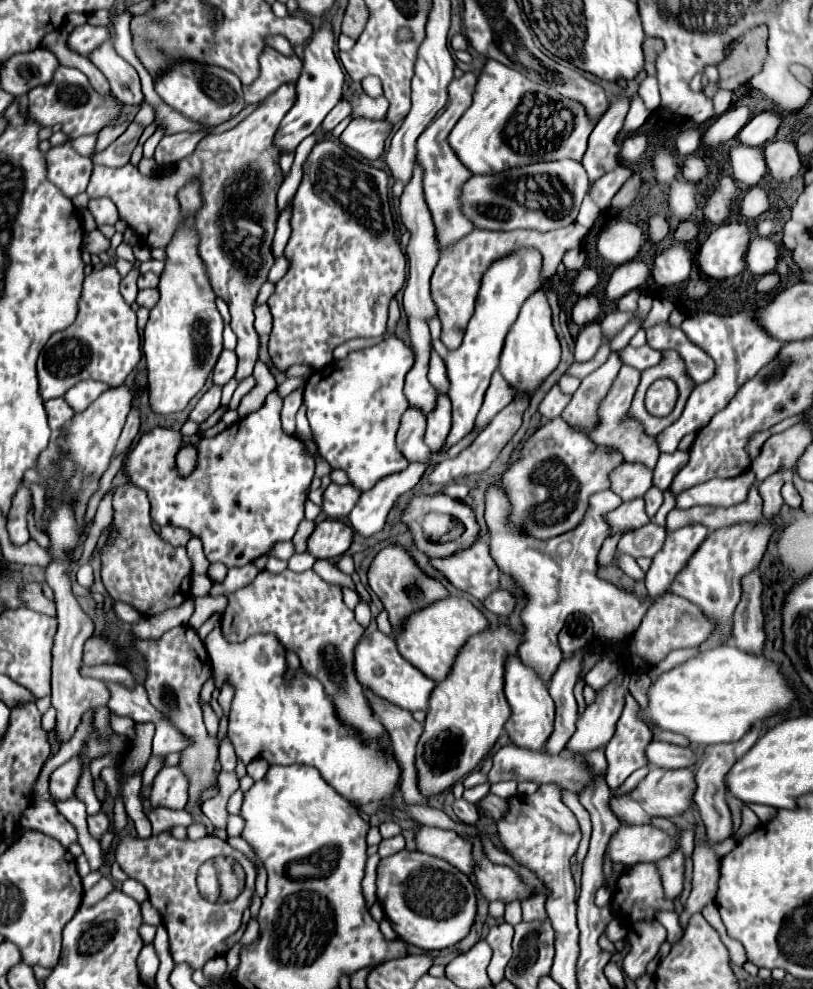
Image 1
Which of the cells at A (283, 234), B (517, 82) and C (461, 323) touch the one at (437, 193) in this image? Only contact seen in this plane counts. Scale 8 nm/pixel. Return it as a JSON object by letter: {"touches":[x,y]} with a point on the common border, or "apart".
{"A":"apart","B":{"touches":[454,126]},"C":{"touches":[457,239]}}

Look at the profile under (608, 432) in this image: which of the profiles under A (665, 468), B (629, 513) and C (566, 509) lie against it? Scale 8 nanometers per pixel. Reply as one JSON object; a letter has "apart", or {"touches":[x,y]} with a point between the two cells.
{"A":{"touches":[656,461]},"B":"apart","C":{"touches":[599,443]}}

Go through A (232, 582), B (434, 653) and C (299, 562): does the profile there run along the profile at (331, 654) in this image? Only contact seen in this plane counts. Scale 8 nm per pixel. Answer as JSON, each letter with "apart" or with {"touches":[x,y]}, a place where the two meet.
{"A":{"touches":[244,586]},"B":"apart","C":{"touches":[299,571]}}

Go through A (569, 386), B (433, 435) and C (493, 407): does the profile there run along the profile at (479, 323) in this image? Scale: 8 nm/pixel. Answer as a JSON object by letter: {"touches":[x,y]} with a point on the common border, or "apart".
{"A":"apart","B":{"touches":[451,421]},"C":{"touches":[483,399]}}

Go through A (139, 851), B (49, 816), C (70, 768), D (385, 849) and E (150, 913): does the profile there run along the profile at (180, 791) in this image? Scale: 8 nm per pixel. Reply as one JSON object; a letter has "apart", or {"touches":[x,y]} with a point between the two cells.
{"A":"apart","B":"apart","C":"apart","D":"apart","E":"apart"}

